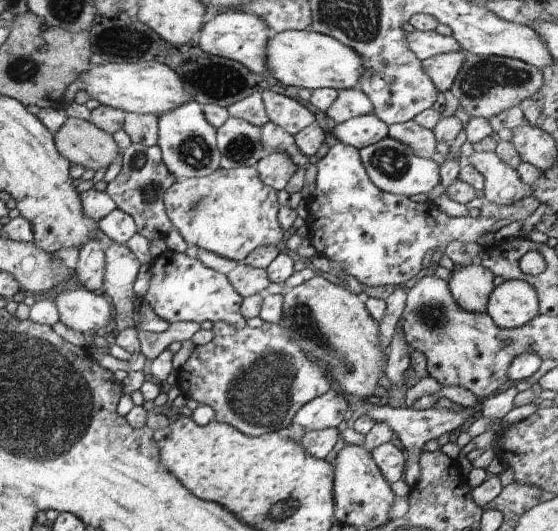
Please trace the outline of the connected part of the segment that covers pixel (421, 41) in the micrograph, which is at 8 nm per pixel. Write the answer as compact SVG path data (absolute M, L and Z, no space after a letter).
M414 30L407 33L406 38L410 48L421 61L436 55L463 51L461 44L453 35L445 36L436 30L429 30L428 32Z

